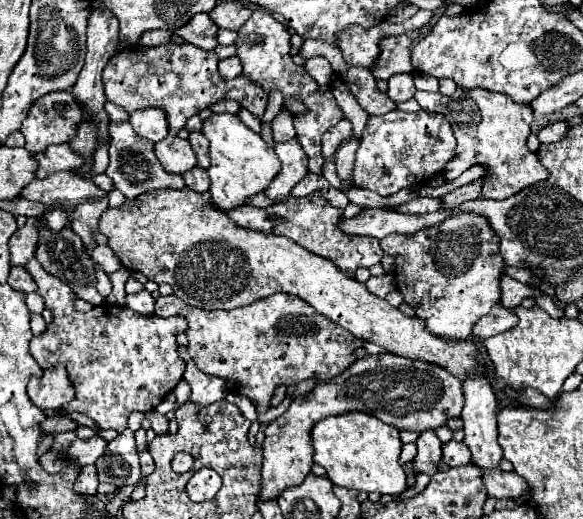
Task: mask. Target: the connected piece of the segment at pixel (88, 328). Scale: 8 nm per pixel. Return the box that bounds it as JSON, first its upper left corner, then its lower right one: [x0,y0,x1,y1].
[24,258,186,432]

